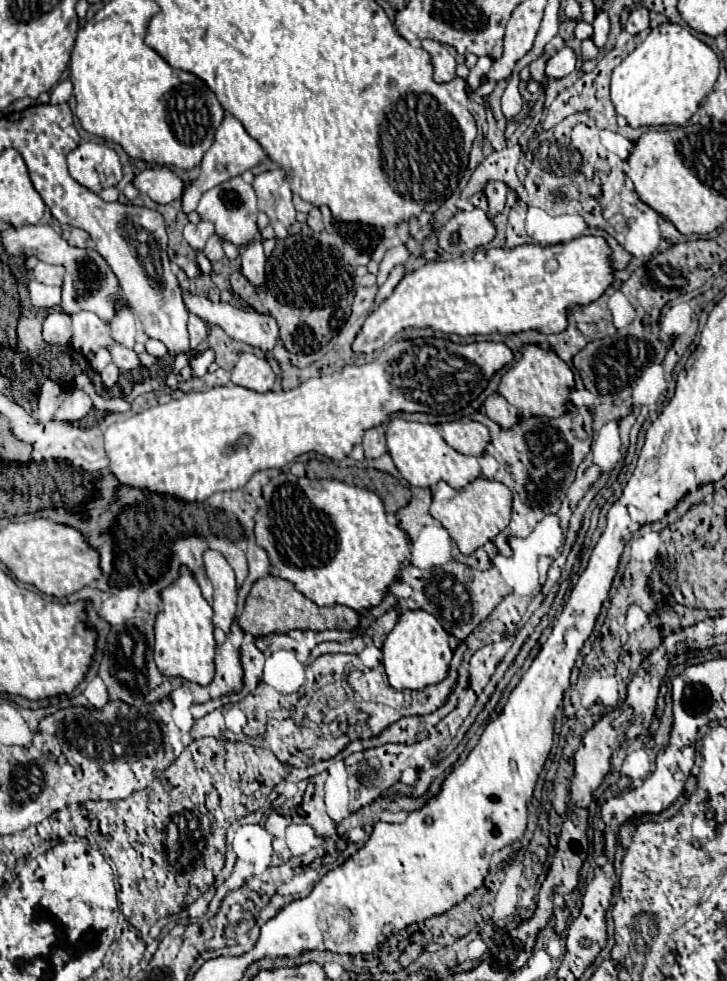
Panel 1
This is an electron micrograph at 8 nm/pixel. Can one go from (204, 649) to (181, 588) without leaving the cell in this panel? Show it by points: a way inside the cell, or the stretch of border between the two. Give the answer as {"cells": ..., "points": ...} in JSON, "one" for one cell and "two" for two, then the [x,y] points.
{"cells":"one","points":[[200,640]]}

